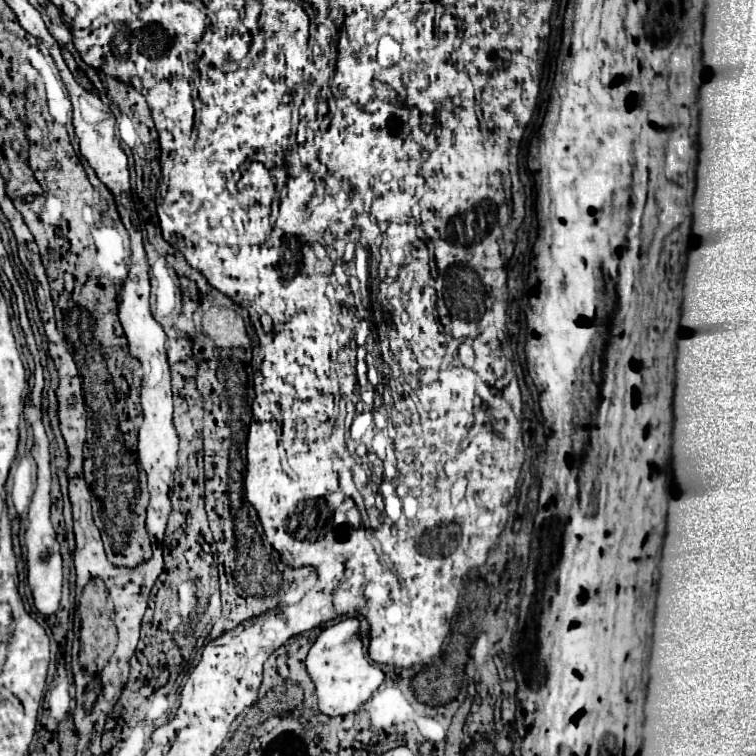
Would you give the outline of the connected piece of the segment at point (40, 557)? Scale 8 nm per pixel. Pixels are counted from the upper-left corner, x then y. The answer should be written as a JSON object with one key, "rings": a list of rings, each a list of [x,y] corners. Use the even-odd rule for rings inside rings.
{"rings":[[[35,489],[35,495],[29,505],[29,527],[25,533],[27,581],[29,581],[29,587],[33,593],[35,607],[43,615],[57,613],[59,599],[61,599],[61,587],[63,587],[63,559],[61,559],[61,549],[59,549],[57,537],[55,537],[55,529],[49,521],[49,507],[51,507],[49,491]]]}

